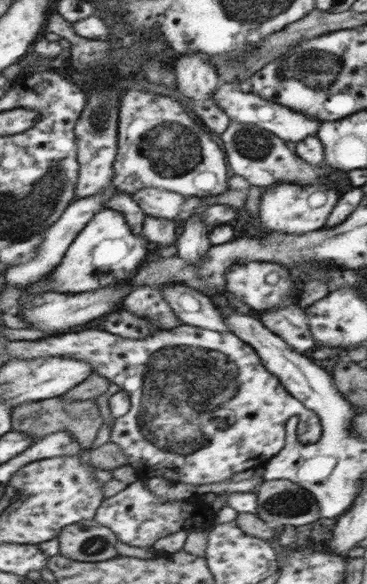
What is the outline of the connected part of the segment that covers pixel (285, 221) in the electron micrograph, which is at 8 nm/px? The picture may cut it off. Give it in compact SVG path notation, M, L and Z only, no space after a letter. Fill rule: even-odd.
M278 182L262 188L258 203L258 220L266 231L281 231L292 235L302 235L322 228L333 207L337 205L338 190L320 182L300 185L297 183Z

